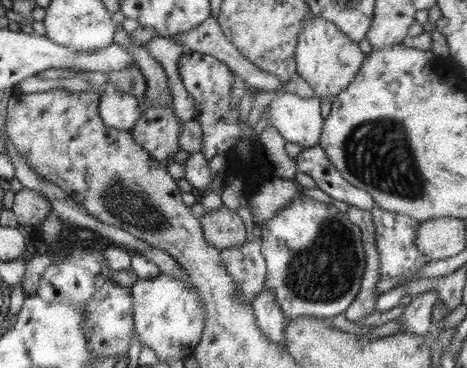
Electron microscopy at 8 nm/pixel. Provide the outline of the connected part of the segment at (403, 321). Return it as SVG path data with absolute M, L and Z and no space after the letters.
M436 290L412 295L412 300L404 306L402 315L396 316L396 322L402 326L401 332L424 337L429 330L433 330L435 324L432 322L432 310L439 301Z

